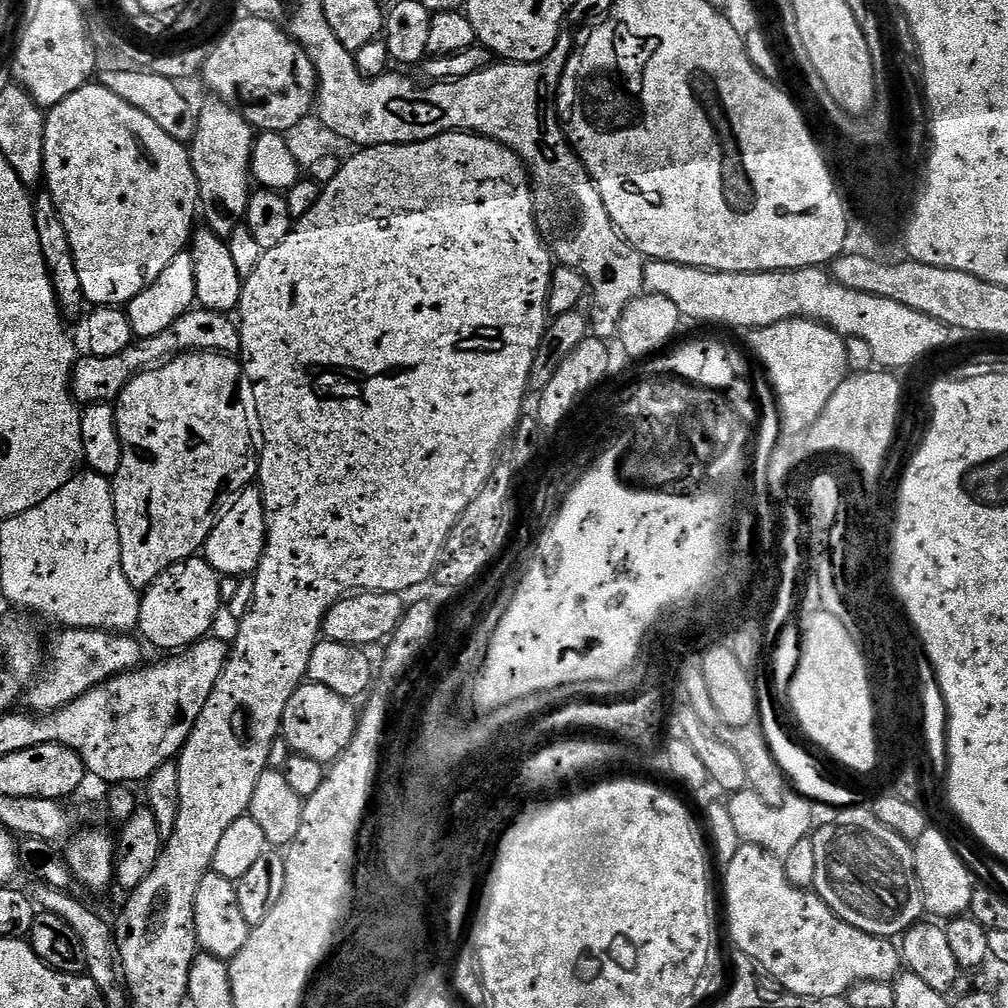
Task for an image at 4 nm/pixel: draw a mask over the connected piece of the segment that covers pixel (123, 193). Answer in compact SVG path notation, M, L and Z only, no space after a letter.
M99 82L82 85L78 90L74 90L74 94L70 94L70 98L47 109L44 125L46 134L44 135L43 183L48 184L47 195L52 197L54 206L62 218L66 238L70 238L70 250L74 258L74 266L78 270L80 292L84 295L85 301L92 306L126 306L139 292L152 285L154 278L158 278L158 274L162 274L162 270L166 270L166 266L170 266L170 262L174 262L174 258L179 252L183 252L189 247L194 231L192 219L198 216L199 201L199 186L191 166L189 149L181 141L170 138L170 134L166 134L166 130L162 130L162 126L158 126L158 122L146 118L146 114L142 114L142 110L130 106L130 102L122 102L122 98L118 98L118 94L106 90Z

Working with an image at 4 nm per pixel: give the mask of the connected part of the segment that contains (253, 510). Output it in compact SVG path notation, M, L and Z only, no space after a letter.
M249 486L235 497L236 500L216 521L216 527L208 534L202 549L203 559L207 560L221 577L236 576L244 578L255 573L260 564L260 556L266 543L264 526L264 501L259 487Z

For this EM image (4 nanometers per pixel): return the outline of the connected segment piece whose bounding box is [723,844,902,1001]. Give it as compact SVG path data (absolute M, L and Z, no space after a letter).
M744 844L738 854L734 854L734 859L723 869L724 872L724 904L728 907L728 932L732 935L732 940L736 943L735 951L741 956L749 956L758 967L763 970L767 976L771 976L776 980L787 992L793 992L799 996L809 996L815 1000L831 1001L832 996L843 997L858 983L865 983L867 980L891 981L893 977L901 971L902 957L900 949L891 939L883 936L871 936L862 930L858 930L854 926L850 926L844 920L840 920L830 910L830 906L826 906L826 902L822 902L815 891L801 890L795 888L789 883L784 874L784 865L777 857L770 852L765 852L762 848L755 848L752 844Z

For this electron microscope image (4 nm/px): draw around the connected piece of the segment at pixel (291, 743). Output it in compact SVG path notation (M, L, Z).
M305 682L293 692L290 702L284 711L284 723L282 725L282 740L287 744L289 749L295 755L312 758L318 763L325 766L331 765L343 752L346 746L350 746L350 742L356 733L356 721L358 719L357 709L352 709L354 706L351 699L344 699L328 689L324 685Z

